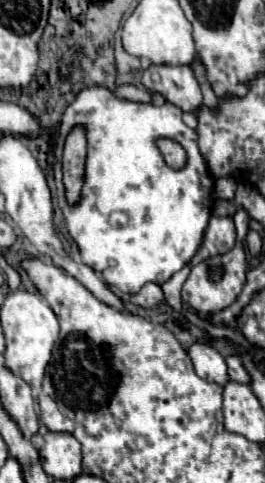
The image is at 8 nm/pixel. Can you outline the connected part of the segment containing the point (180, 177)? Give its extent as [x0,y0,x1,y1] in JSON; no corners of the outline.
[54,87,214,295]

